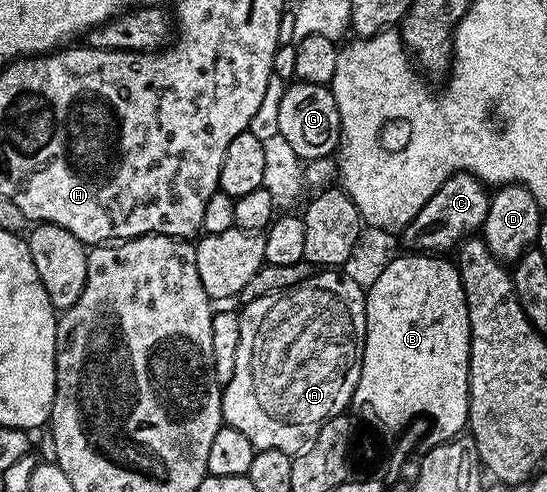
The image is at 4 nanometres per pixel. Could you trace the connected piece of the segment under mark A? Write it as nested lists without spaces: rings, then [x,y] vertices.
[[[318,271],[298,285],[255,298],[240,309],[239,350],[235,350],[235,370],[223,385],[221,419],[239,434],[247,434],[254,449],[283,450],[294,457],[309,447],[326,420],[342,415],[353,403],[365,349],[366,289],[341,272]]]

